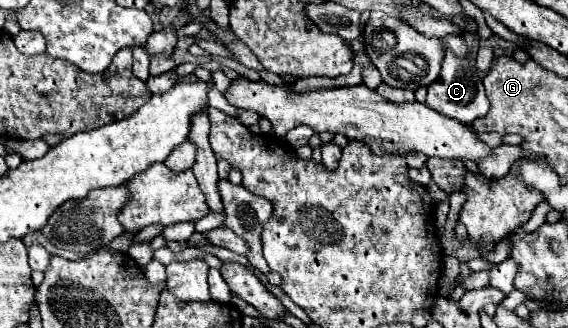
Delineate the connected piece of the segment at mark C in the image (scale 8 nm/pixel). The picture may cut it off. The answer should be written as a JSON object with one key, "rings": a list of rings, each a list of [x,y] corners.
{"rings":[[[447,51],[445,59],[443,59],[443,65],[441,65],[439,79],[429,85],[425,105],[429,105],[431,109],[439,111],[445,117],[453,117],[453,119],[461,121],[463,125],[471,125],[477,117],[487,115],[489,101],[485,97],[483,83],[481,83],[481,77],[479,77],[479,71],[477,71],[475,63],[471,59],[463,59],[463,57],[453,55],[451,51]]]}

